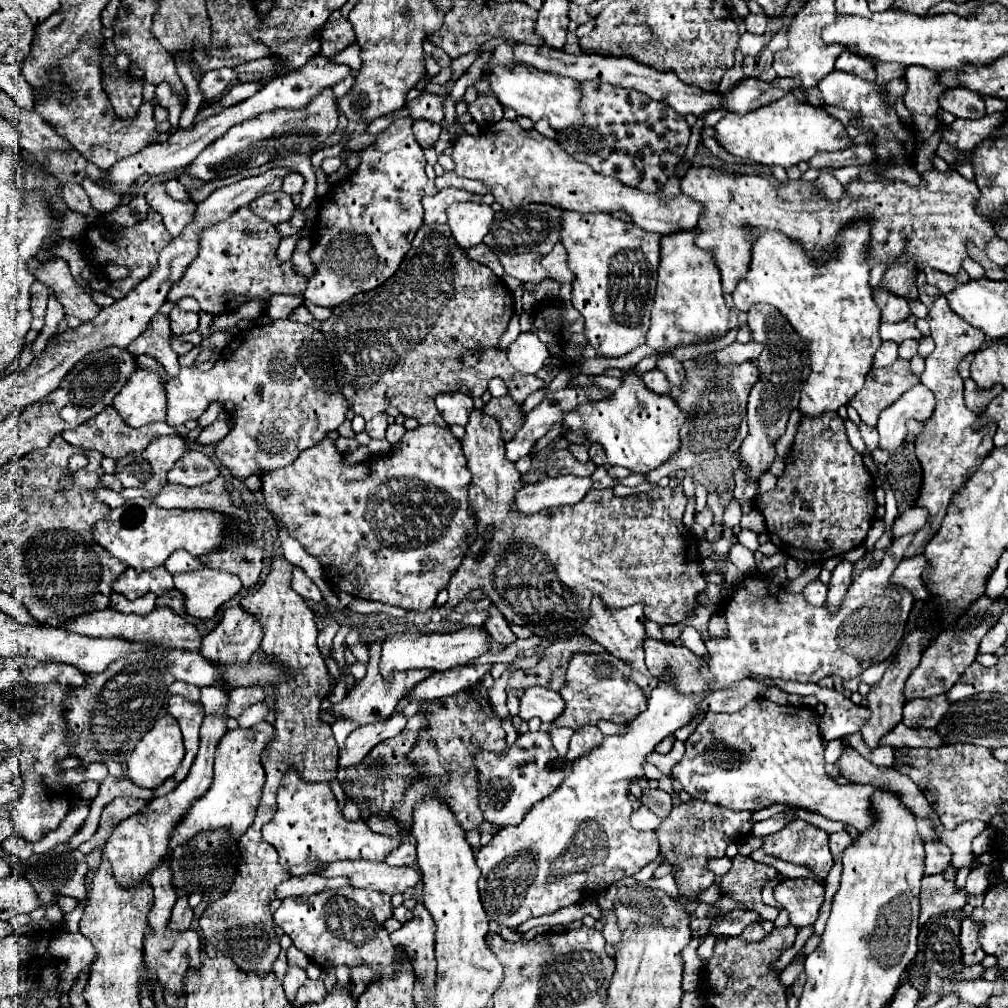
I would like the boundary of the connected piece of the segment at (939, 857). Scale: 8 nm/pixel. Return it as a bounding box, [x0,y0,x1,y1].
[925,842,951,874]

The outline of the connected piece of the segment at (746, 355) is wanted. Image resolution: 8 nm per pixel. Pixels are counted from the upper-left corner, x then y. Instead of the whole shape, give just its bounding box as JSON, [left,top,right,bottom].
[709,342,763,368]

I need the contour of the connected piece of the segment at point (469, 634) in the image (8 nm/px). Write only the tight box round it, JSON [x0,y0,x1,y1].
[379,626,489,678]

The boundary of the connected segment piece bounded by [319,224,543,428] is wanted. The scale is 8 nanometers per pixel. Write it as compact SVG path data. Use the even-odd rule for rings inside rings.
M423 224L419 228L419 232L415 234L413 238L413 244L411 244L411 250L407 252L407 256L403 258L399 270L381 286L369 290L369 292L359 292L355 294L351 300L339 304L333 308L329 320L323 320L321 326L319 326L319 332L323 332L325 340L327 340L327 348L331 350L331 358L335 360L335 372L337 372L337 384L339 384L339 392L343 392L343 396L347 398L347 402L351 404L351 410L359 416L363 416L365 420L373 418L375 414L383 414L389 406L395 406L398 409L407 409L411 406L411 418L417 418L419 424L435 424L435 426L441 426L445 428L445 420L439 416L437 408L435 408L435 396L443 394L443 392L465 392L469 394L471 398L481 398L485 392L487 392L487 384L491 378L495 376L501 376L509 388L509 396L515 400L515 402L523 402L531 392L543 388L543 380L537 378L537 376L523 376L521 372L515 372L515 368L511 368L509 360L507 360L507 350L499 348L499 340L503 336L503 332L507 330L507 324L509 324L509 318L513 314L513 296L511 296L511 290L507 288L507 284L497 278L487 266L483 264L475 264L475 260L471 260L463 248L459 248L459 244L455 244L455 240L451 240L451 230L447 228L447 224ZM469 348L479 348L479 362L477 366L465 366L463 364L463 358L461 354Z

